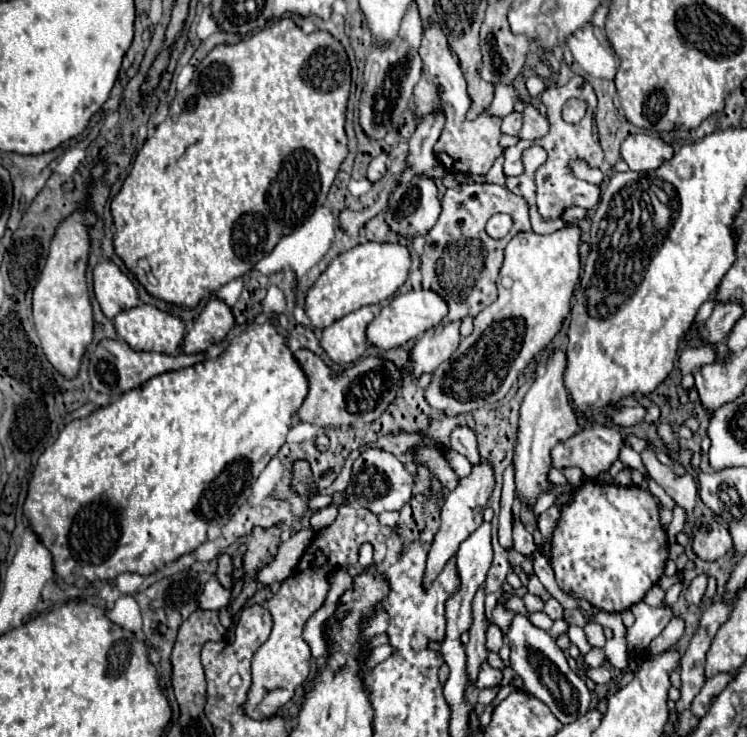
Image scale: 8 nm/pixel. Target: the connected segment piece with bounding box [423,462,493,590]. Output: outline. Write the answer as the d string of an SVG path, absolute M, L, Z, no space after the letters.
M481 462L481 464L473 466L471 476L469 478L461 478L459 486L449 492L449 496L447 496L443 508L441 508L441 526L439 526L439 532L435 534L433 544L429 548L429 554L427 554L427 568L425 568L425 574L423 574L423 588L425 590L441 574L443 566L457 554L459 544L471 532L475 532L481 526L483 510L487 508L491 492L493 492L493 470L491 470L491 466L487 462Z

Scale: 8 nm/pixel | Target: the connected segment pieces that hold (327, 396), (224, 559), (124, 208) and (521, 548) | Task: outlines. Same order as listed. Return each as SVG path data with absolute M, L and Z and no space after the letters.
M297 350L293 354L309 380L309 394L301 404L301 408L297 410L297 418L301 422L317 426L349 426L353 422L373 422L393 402L401 382L395 364L373 356L337 374L335 370L325 366L323 360L315 356L311 350Z
M221 554L217 558L217 580L221 582L221 586L231 588L231 574L233 574L233 566L231 566L231 556L229 554Z
M283 18L273 26L265 26L253 36L237 42L237 44L221 44L215 46L195 68L195 74L189 86L177 96L177 104L173 102L173 110L169 110L167 118L155 128L155 134L143 144L137 152L129 176L123 180L119 194L111 202L113 216L113 246L115 254L125 262L127 270L135 274L139 284L153 296L167 304L195 308L199 300L217 292L223 284L247 274L263 254L269 254L275 244L287 234L295 232L303 222L311 216L315 206L323 206L327 192L339 172L341 162L347 156L347 136L345 136L345 108L351 86L351 68L343 46L329 32L313 32L303 34L301 28L293 24L293 20Z
M513 518L513 548L521 554L531 554L537 550L537 546L533 544L533 536L525 530L525 526Z

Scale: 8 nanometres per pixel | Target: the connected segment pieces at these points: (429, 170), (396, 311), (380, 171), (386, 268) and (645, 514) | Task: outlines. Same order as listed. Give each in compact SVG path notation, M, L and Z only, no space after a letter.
M431 114L417 124L415 134L409 140L407 150L407 168L411 168L421 178L443 178L447 170L433 154L433 144L439 140L443 130L443 116Z
M423 288L409 290L407 294L395 296L385 308L381 308L381 312L367 326L367 342L377 346L379 350L399 348L407 342L413 342L425 330L435 328L437 324L441 324L445 314L447 314L447 304L443 302L443 298L437 292L423 290Z
M381 154L381 156L377 156L377 158L371 160L369 170L367 170L367 178L371 182L377 182L385 174L385 170L387 170L387 154Z
M367 242L351 250L345 250L325 268L325 272L307 290L305 316L309 318L313 330L321 332L327 326L331 326L335 320L363 306L373 306L393 296L407 280L409 266L411 266L409 250L401 244Z
M583 478L581 486L571 494L571 502L567 502L567 506L561 506L561 516L549 544L549 562L559 588L567 596L575 600L587 600L603 612L623 612L641 602L645 592L659 582L669 558L667 532L661 524L661 502L649 492L649 488L641 488L633 482L629 486L619 486Z

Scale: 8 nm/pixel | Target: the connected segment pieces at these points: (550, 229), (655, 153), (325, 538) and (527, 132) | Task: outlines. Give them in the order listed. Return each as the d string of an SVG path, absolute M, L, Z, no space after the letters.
M531 212L531 224L533 224L533 232L537 232L537 234L553 234L555 230L561 230L565 226L565 222L561 218L547 222L537 212Z
M633 134L621 144L621 158L635 172L655 170L671 156L673 148L653 134Z
M343 506L337 514L337 520L331 526L317 532L313 544L303 554L291 578L287 578L277 590L277 594L267 602L267 608L273 616L273 630L269 640L255 652L251 662L253 684L247 692L247 702L243 704L243 712L249 718L255 718L255 720L271 718L283 704L291 700L293 690L307 680L311 652L309 652L309 646L303 642L301 632L307 618L323 604L327 596L327 590L329 590L327 576L331 576L335 570L341 570L341 568L347 570L349 566L357 564L359 546L363 542L383 546L389 534L395 534L395 530L379 524L377 516L371 510L353 508L353 506Z
M527 106L523 110L523 126L519 132L519 138L527 138L527 140L535 140L545 136L549 130L549 122L545 116L539 114L539 110L535 106Z

